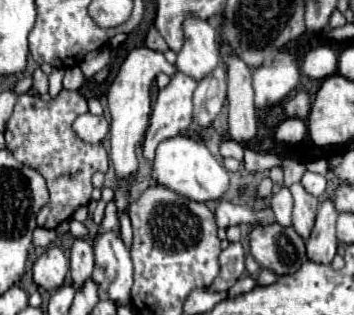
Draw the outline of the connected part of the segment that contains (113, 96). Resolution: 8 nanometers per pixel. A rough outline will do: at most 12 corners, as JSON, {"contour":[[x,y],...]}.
{"contour":[[136,47],[106,95],[114,199],[128,207],[136,147],[150,123],[150,85],[176,67]]}

